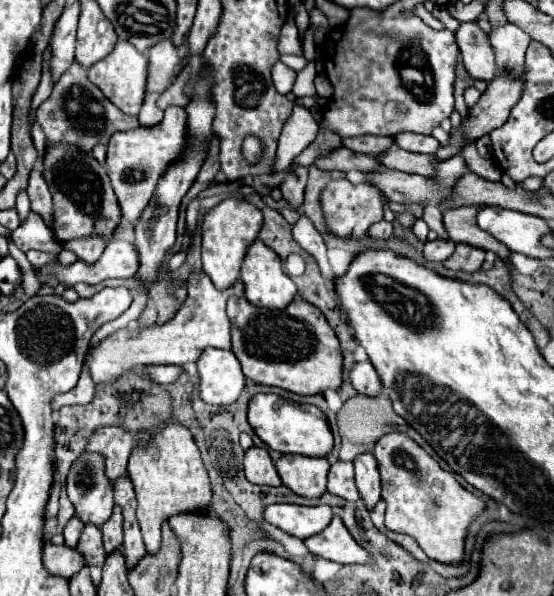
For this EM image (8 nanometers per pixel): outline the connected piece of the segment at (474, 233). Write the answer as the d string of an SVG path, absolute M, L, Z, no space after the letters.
M474 205L446 209L446 211L442 211L442 219L444 219L444 229L452 241L482 247L486 251L500 255L502 259L510 257L510 251L504 243L496 241L492 235L484 233L476 225L476 207Z

